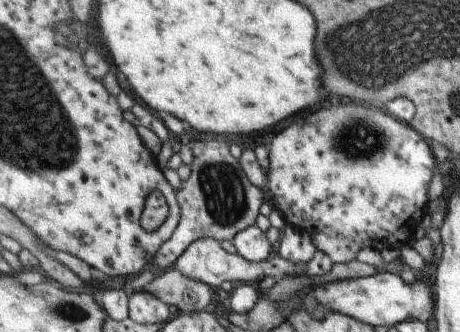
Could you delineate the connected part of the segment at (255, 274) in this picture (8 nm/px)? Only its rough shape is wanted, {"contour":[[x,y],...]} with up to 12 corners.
{"contour":[[213,237],[195,241],[174,268],[219,288],[307,273],[281,255],[251,262]]}

